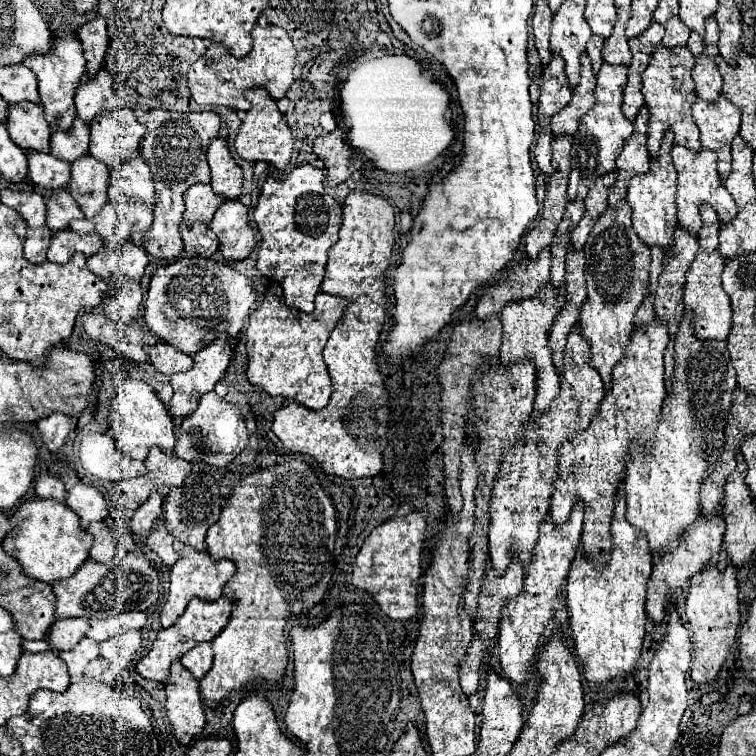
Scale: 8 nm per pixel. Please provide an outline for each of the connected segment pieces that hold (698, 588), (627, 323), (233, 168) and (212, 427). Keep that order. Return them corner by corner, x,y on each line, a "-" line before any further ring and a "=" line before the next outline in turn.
713,565
703,567
699,573
695,573
689,581
689,593
685,599
685,615
689,621
689,633
693,641
693,661
691,661
691,679
697,683
709,683
719,673
723,661
731,653
731,643
735,643
737,627
739,627
739,599
737,599
737,579
735,579
735,567
727,565
725,571
719,571
=
623,199
615,207
607,207
595,221
593,231
585,243
585,279
587,297
581,305
581,327
585,339
591,343
591,365
599,371
605,387
609,387
611,371
623,357
623,347
635,325
637,307
643,301
649,285
649,247
637,237
631,225
631,205
=
217,137
211,141
207,151
207,161
211,167
211,187
223,199
239,199
241,195
241,167
237,167
235,159
227,149
225,139
=
215,393
203,395
199,409
183,419
181,423
181,439
177,443
177,457
183,457
191,463
207,463
215,467
229,465
245,447
249,445
249,433
245,429
245,421
239,409
233,403
217,397

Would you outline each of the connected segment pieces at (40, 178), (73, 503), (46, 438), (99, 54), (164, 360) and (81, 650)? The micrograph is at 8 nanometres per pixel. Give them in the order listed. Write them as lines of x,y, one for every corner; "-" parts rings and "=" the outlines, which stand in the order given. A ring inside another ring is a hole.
29,153
29,177
35,185
55,191
67,189
71,181
71,163
55,159
51,153
=
83,483
75,485
67,493
65,503
79,515
83,529
87,529
89,523
93,521
103,521
107,517
107,503
103,495
91,485
83,485
=
51,413
49,417
45,417
37,423
41,441
51,453
59,451
61,445
65,443
65,437
69,433
69,423
71,423
71,419
63,413
=
97,17
93,21
89,21
87,25
83,25
83,29
79,29
77,33
81,47
83,47
83,55
87,59
87,77
93,79
97,75
97,71
103,67
103,57
107,51
107,23
103,17
=
157,343
151,349
151,359
153,366
163,375
175,375
181,371
187,371
193,367
193,357
184,355
182,352
167,345
167,343
=
85,637
85,639
81,639
77,645
79,645
79,647
77,647
77,667
79,667
79,669
85,667
89,661
93,661
93,659
99,657
99,645
97,645
97,641

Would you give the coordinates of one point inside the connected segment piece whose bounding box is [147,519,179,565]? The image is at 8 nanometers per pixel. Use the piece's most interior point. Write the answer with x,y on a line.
159,541

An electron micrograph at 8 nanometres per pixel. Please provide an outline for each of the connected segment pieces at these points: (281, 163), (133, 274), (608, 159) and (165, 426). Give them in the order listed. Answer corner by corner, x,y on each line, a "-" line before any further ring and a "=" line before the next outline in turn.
249,89
243,93
243,97
251,103
251,109
247,111
247,117
243,119
241,129
235,137
235,149
239,157
253,163
265,161
275,165
279,171
284,171
293,153
293,139
291,139
289,125
283,123
283,115
279,113
275,99
271,99
263,89
=
125,245
119,251
105,247
99,255
87,259
89,271
105,281
139,281
145,275
147,263
147,251
143,251
139,245
=
609,63
601,65
597,73
595,105
581,117
579,129
573,135
573,147
571,147
573,167
569,173
569,189
567,189
569,199
585,197
591,183
597,177
615,171
615,159
623,149
623,141
633,131
633,123
621,111
621,97
625,85
627,85
627,65
609,65
=
127,379
121,385
121,391
111,407
111,435
117,441
117,447
123,455
129,455
137,461
145,461
149,449
157,445
163,453
173,455
175,437
173,437
173,417
151,387
143,381

